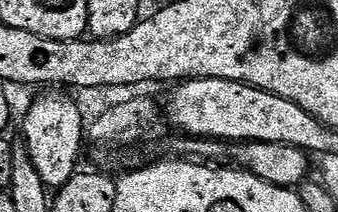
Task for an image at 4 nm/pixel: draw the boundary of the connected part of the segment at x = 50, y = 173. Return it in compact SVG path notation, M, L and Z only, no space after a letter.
M44 91L40 98L28 109L24 117L22 140L30 151L30 159L38 170L38 176L49 190L61 189L78 171L80 148L86 142L86 117L67 97L64 91Z

